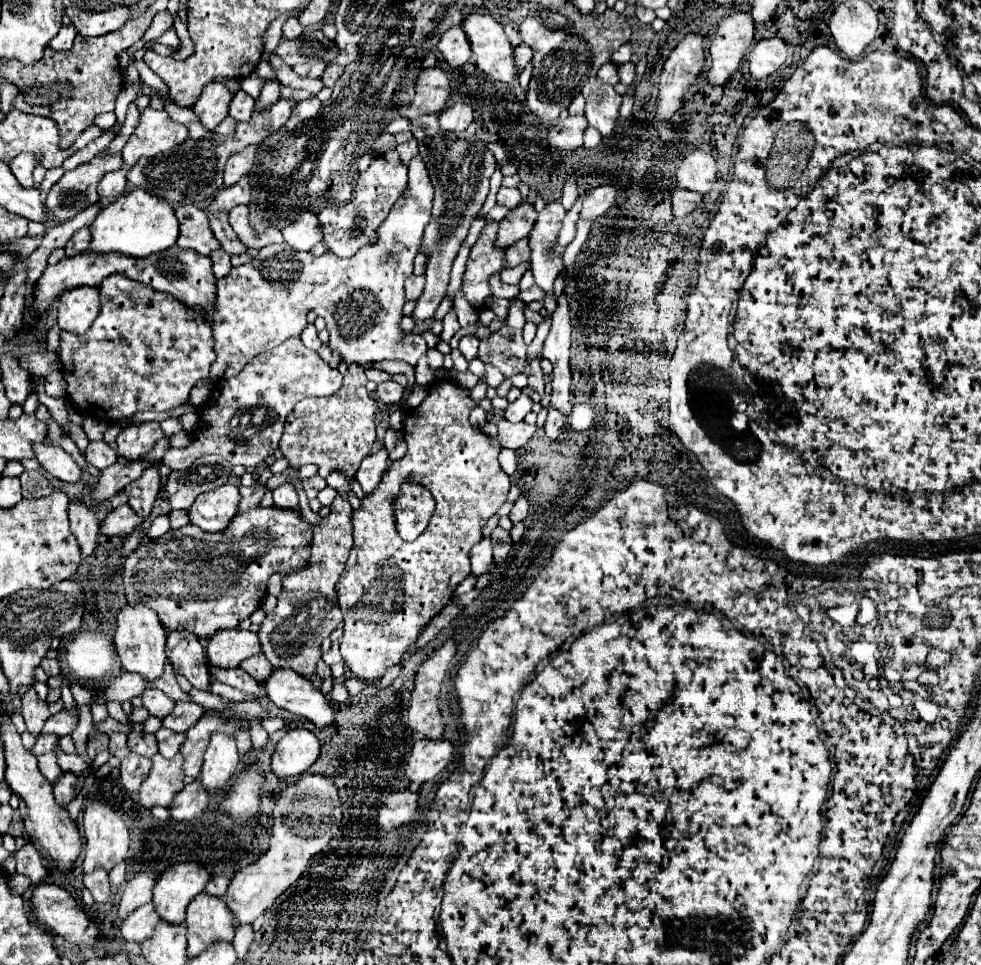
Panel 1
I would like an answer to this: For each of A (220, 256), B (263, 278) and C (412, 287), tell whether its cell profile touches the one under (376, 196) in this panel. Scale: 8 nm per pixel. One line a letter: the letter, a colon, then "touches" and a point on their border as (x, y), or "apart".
A: apart
B: touches (379, 226)
C: apart

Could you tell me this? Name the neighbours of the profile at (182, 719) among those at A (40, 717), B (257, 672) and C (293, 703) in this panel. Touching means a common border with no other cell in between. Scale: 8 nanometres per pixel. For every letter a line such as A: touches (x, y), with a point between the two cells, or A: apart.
A: apart
B: apart
C: apart

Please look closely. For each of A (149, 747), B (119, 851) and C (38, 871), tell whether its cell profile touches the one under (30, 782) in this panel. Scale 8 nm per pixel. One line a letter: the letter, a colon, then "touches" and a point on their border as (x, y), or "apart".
A: apart
B: touches (81, 837)
C: touches (36, 846)

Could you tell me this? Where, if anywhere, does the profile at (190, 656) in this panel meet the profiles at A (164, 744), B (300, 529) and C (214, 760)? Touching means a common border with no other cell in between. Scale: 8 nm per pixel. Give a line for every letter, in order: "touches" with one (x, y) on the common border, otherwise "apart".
A: apart
B: touches (187, 631)
C: apart

